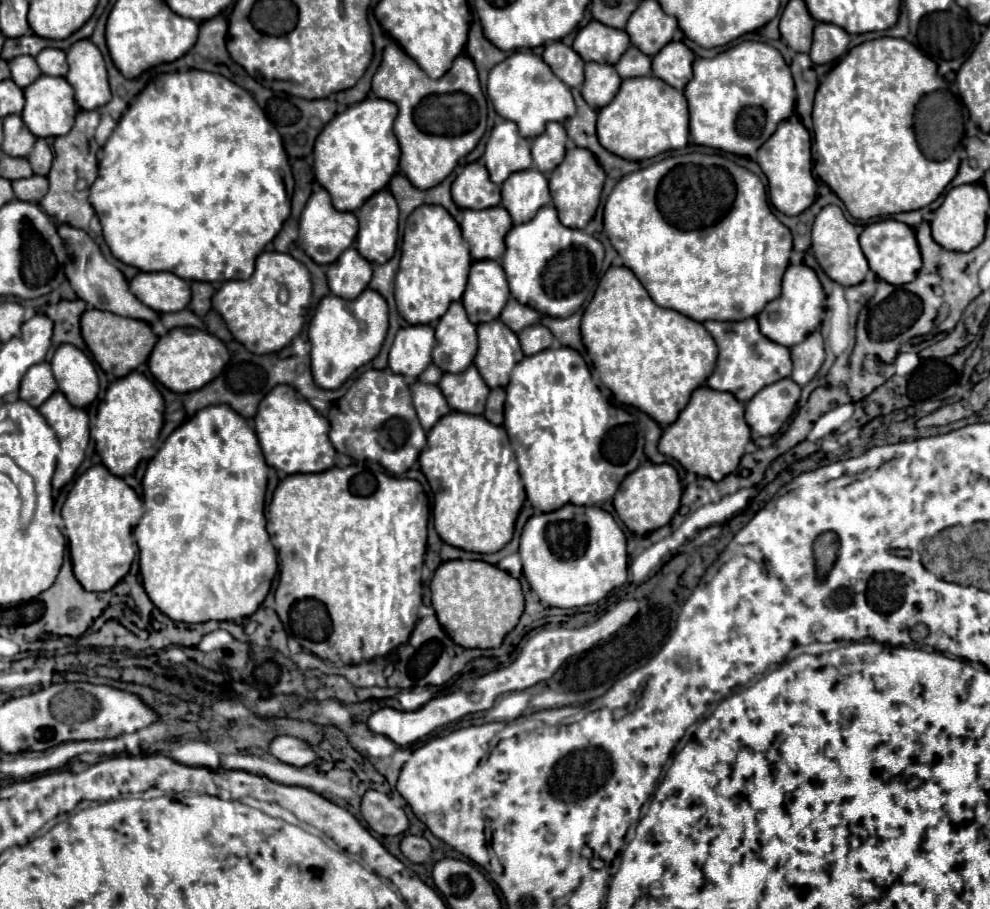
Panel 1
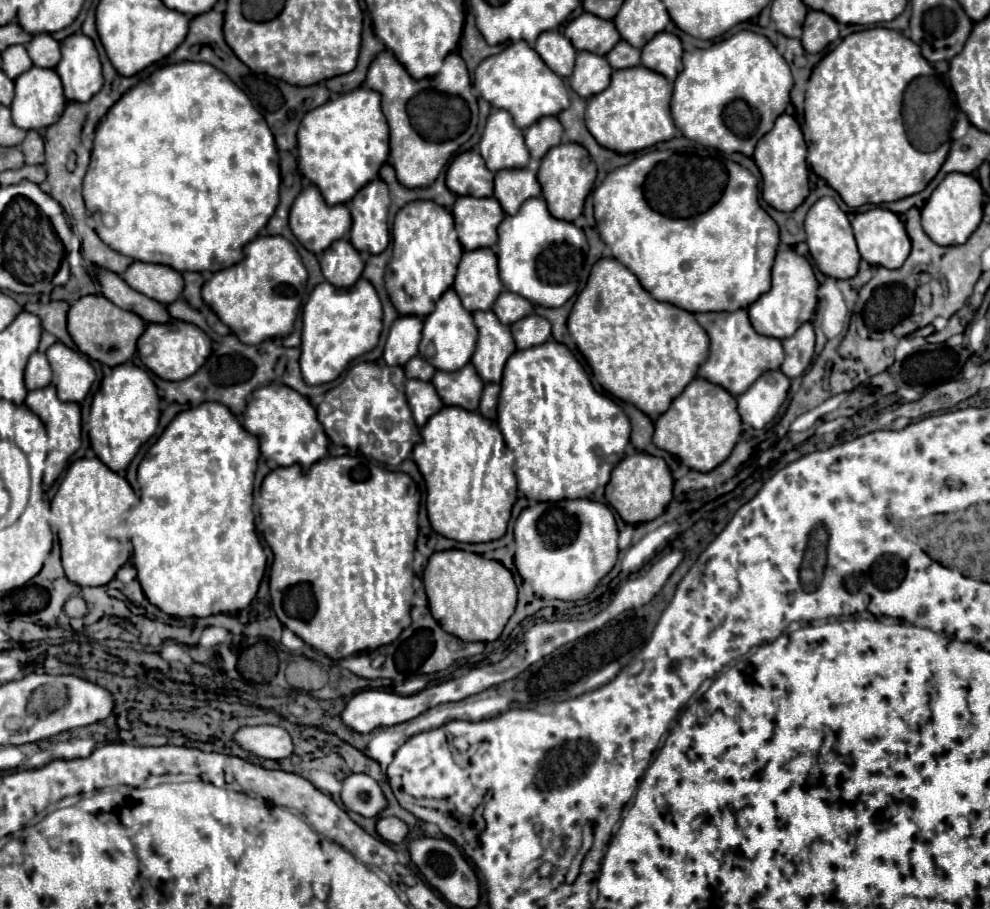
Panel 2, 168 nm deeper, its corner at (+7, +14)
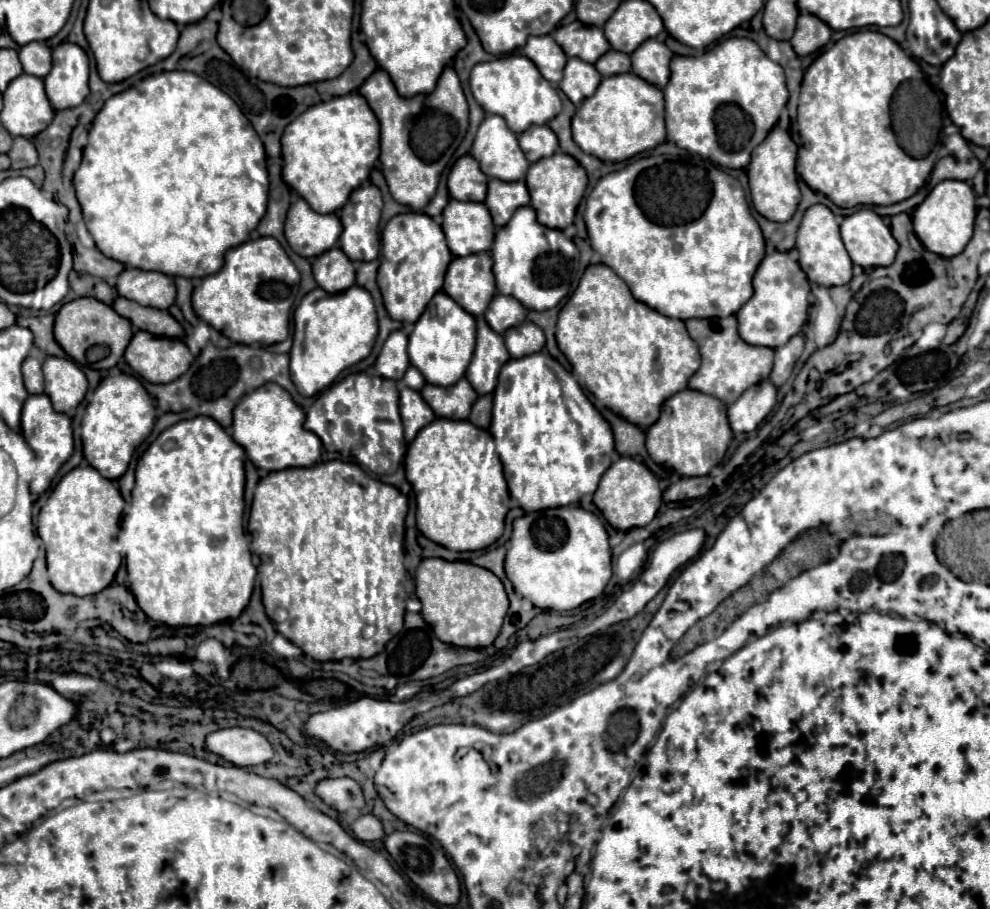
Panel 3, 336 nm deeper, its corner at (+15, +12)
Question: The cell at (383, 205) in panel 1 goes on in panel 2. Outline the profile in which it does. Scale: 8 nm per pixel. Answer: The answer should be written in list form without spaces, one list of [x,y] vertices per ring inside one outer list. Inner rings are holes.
[[[376,178],[370,184],[366,184],[350,202],[350,214],[352,214],[352,230],[350,230],[350,242],[360,252],[368,254],[380,254],[388,242],[388,206],[390,206],[390,194],[384,180]]]

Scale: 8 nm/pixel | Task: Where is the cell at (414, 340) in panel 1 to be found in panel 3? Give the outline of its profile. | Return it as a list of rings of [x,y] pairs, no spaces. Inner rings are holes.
[[[394,330],[384,342],[380,356],[376,358],[376,364],[374,364],[376,374],[382,378],[400,380],[406,368],[410,366],[406,346],[408,346],[408,334],[404,330]]]

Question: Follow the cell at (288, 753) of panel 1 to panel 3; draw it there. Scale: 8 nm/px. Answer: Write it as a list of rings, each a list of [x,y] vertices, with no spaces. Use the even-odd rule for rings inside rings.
[[[224,728],[206,738],[206,748],[236,766],[264,764],[274,756],[266,736],[250,728]]]

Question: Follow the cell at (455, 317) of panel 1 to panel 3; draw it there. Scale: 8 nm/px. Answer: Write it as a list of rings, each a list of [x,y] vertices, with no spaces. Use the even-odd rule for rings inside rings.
[[[438,292],[408,336],[408,356],[410,364],[422,372],[426,382],[432,380],[432,384],[452,384],[452,380],[460,380],[460,376],[464,376],[464,368],[472,358],[474,344],[474,316],[468,316],[468,312],[464,312],[464,308],[460,308],[446,292]]]

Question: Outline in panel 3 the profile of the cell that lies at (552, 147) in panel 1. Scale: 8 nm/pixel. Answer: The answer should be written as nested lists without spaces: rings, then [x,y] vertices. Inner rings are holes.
[[[546,124],[524,130],[522,134],[518,134],[518,142],[528,162],[536,162],[544,156],[552,156],[558,150],[556,134]]]

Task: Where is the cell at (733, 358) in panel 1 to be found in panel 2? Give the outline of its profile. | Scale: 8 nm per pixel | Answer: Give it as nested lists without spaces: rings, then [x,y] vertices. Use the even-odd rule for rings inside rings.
[[[736,310],[736,312],[706,312],[706,314],[696,314],[696,320],[700,326],[706,330],[710,338],[710,356],[708,360],[700,366],[698,378],[704,378],[712,384],[722,386],[728,390],[732,396],[740,396],[760,374],[766,370],[778,370],[782,360],[784,360],[784,350],[782,342],[776,338],[768,338],[758,334],[750,320],[746,310]]]

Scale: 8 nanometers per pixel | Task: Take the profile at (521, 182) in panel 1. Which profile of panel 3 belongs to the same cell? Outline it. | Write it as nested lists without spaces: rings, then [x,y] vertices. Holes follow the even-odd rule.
[[[492,178],[488,182],[488,190],[484,204],[488,206],[494,224],[500,228],[504,226],[512,212],[520,206],[528,206],[528,188],[524,184],[524,180],[518,182],[502,182],[498,178]]]

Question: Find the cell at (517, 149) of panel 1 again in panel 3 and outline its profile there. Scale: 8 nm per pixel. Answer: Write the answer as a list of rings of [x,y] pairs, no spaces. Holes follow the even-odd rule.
[[[488,114],[482,120],[482,124],[480,124],[478,132],[476,132],[476,138],[474,138],[470,154],[478,160],[480,170],[486,176],[498,178],[498,180],[508,180],[508,182],[522,180],[526,176],[528,168],[530,168],[524,152],[520,152],[516,134],[506,126],[506,122],[504,122],[502,116],[494,116],[494,114]]]

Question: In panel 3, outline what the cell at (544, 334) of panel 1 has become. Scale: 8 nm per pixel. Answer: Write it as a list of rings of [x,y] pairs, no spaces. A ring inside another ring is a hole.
[[[528,320],[518,324],[516,328],[508,328],[508,332],[504,332],[504,340],[512,358],[540,352],[544,348],[544,332]]]

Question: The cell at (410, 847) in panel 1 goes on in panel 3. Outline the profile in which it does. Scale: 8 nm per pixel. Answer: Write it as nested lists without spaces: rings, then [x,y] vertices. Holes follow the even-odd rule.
[[[364,814],[360,816],[356,822],[352,822],[352,832],[356,834],[358,840],[362,842],[372,842],[372,840],[380,840],[384,838],[384,828],[382,828],[382,822],[372,816],[372,814]]]

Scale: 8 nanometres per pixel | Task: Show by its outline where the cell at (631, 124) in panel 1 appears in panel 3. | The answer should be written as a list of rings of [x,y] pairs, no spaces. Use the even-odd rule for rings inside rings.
[[[632,72],[604,78],[596,94],[584,100],[576,110],[572,118],[572,136],[584,152],[612,162],[622,162],[656,148],[666,140],[662,90]]]

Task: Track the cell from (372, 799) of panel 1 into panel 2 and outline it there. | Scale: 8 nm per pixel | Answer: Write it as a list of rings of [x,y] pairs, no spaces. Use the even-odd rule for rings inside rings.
[[[350,774],[342,780],[340,790],[342,804],[348,810],[354,810],[362,816],[376,816],[380,810],[386,808],[386,798],[376,780],[366,774]]]

